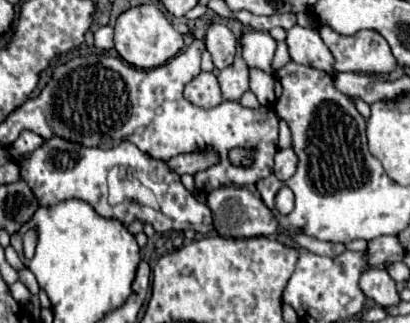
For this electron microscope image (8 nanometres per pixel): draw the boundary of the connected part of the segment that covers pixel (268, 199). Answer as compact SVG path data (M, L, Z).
M269 175L269 177L265 177L265 179L261 179L259 183L257 183L257 189L259 189L259 193L261 193L261 199L263 199L263 203L273 211L275 209L275 205L273 205L273 197L275 197L275 191L281 187L283 183L275 177L275 175Z

